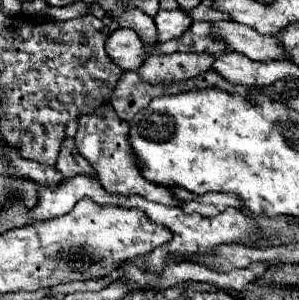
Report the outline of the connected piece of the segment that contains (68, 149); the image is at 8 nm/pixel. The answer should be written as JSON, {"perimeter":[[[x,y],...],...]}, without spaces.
{"perimeter":[[[64,137],[62,147],[60,147],[60,155],[58,155],[58,161],[56,161],[56,169],[58,169],[64,177],[78,175],[78,173],[90,173],[92,177],[96,177],[94,169],[92,169],[92,167],[84,161],[84,157],[78,153],[72,137]]]}

